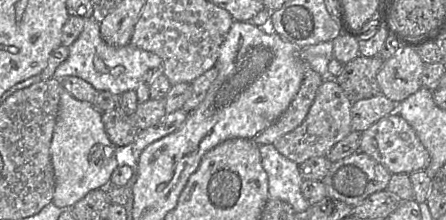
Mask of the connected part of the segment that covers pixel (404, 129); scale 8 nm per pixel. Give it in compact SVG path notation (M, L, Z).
M397 112L384 116L361 132L359 151L371 156L392 174L425 171L430 163L430 155L415 130Z

